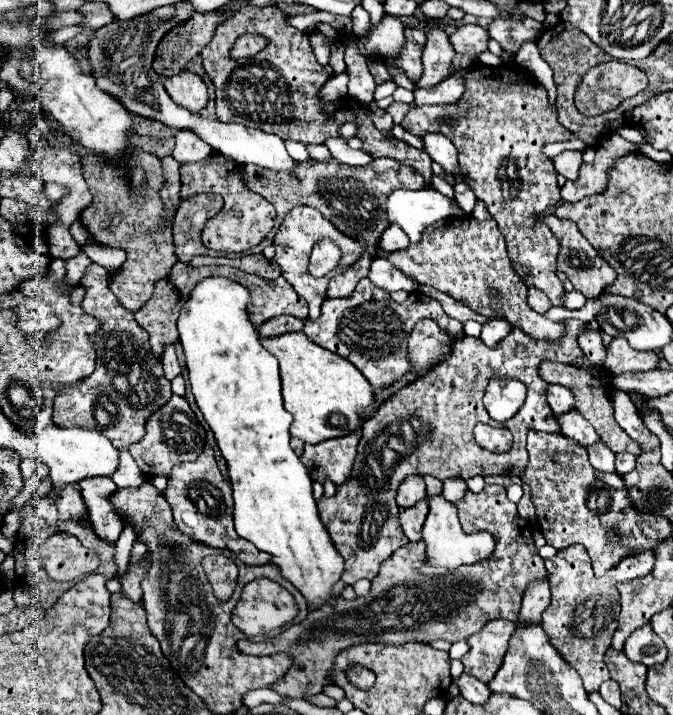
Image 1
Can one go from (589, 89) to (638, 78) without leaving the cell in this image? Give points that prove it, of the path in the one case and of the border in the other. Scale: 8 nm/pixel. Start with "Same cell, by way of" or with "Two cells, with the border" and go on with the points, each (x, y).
Same cell, by way of (611, 74)

